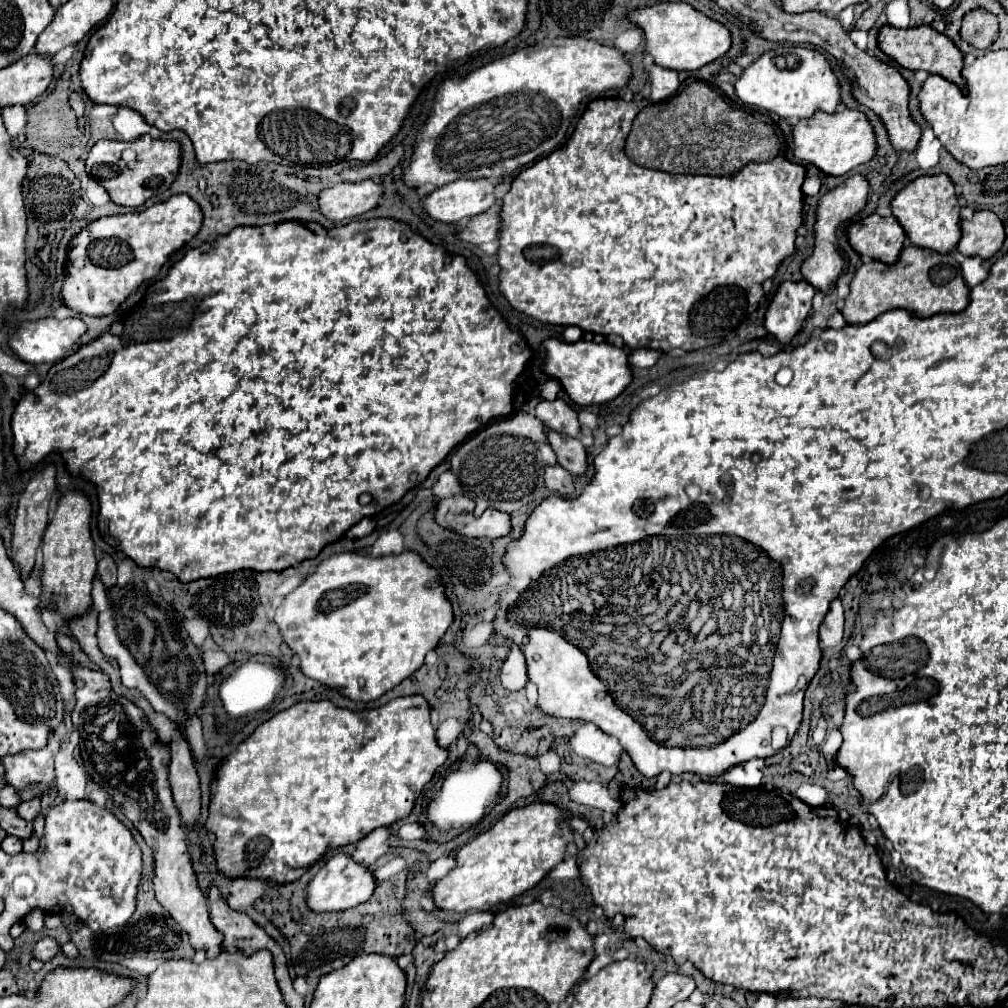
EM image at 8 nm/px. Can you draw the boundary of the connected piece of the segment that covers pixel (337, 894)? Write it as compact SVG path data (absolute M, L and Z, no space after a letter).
M337 854L307 884L307 906L309 910L317 914L319 912L343 912L343 910L355 908L357 904L363 904L365 900L369 900L373 890L375 890L375 880L371 876L371 870L353 862L345 854Z

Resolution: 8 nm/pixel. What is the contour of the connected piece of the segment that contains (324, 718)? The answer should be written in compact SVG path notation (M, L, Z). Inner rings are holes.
M403 696L387 702L381 708L373 710L363 710L363 712L351 712L345 708L337 708L329 700L319 700L319 702L297 702L291 708L277 712L273 718L263 722L261 726L255 728L255 732L245 738L237 750L233 750L217 768L217 774L213 778L210 790L209 816L205 822L205 830L215 834L215 864L217 872L221 872L225 878L249 878L249 880L271 880L277 884L285 882L285 866L287 868L309 868L311 864L317 862L329 848L339 848L345 844L355 844L361 838L365 838L369 832L381 826L391 826L393 822L409 816L413 810L415 798L421 794L423 786L431 780L435 770L447 760L447 750L437 746L435 740L435 730L429 720L431 708L425 702L423 696Z

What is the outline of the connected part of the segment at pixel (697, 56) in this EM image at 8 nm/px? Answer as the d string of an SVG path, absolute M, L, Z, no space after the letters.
M661 2L647 8L637 8L627 14L627 20L643 30L645 52L653 56L653 62L669 70L697 70L723 56L731 46L729 30L695 10L685 2Z

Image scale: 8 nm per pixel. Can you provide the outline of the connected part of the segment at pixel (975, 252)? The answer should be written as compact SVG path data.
M977 210L973 218L961 222L961 240L957 250L963 256L979 256L989 260L1005 240L1003 224L991 210Z

